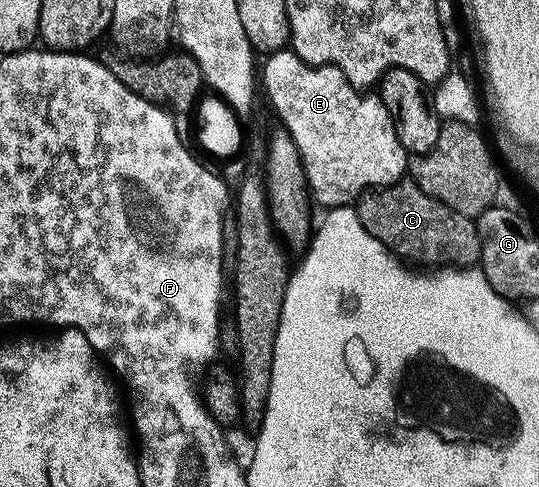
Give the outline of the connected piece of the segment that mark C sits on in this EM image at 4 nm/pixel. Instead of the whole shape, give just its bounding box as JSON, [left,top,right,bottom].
[357,180,483,268]

